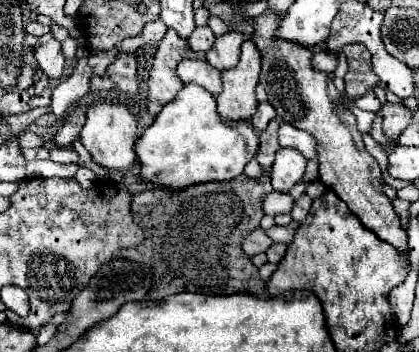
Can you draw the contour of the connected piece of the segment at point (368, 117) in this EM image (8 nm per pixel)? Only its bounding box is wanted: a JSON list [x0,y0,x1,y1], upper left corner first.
[348,102,374,134]

